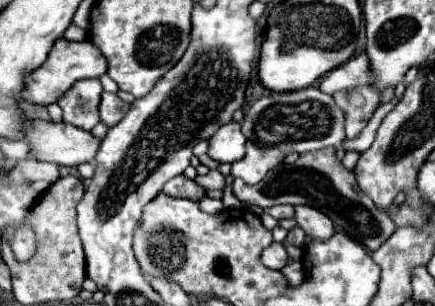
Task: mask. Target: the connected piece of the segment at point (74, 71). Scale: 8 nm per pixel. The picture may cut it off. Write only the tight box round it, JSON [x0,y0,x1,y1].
[20,38,108,106]

